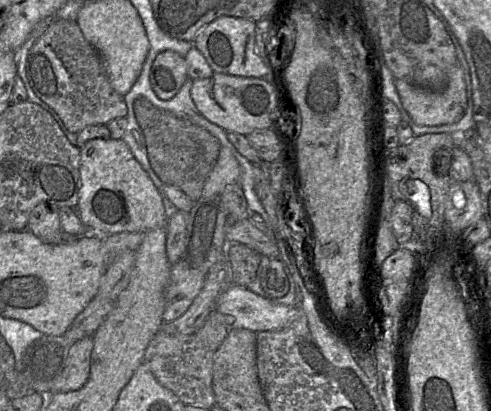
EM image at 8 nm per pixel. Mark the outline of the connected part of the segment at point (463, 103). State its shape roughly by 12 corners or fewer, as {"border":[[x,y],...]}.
{"border":[[449,70],[442,91],[395,79],[401,103],[421,126],[462,118],[467,106],[463,70]]}

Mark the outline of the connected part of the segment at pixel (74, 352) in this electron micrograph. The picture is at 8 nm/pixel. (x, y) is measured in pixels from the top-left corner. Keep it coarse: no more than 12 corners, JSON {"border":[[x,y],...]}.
{"border":[[93,337],[71,347],[51,393],[75,391],[89,377]]}

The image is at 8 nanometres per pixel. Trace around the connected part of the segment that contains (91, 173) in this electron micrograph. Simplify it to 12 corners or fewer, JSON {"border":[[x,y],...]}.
{"border":[[121,139],[80,148],[95,235],[166,228],[163,194]]}

